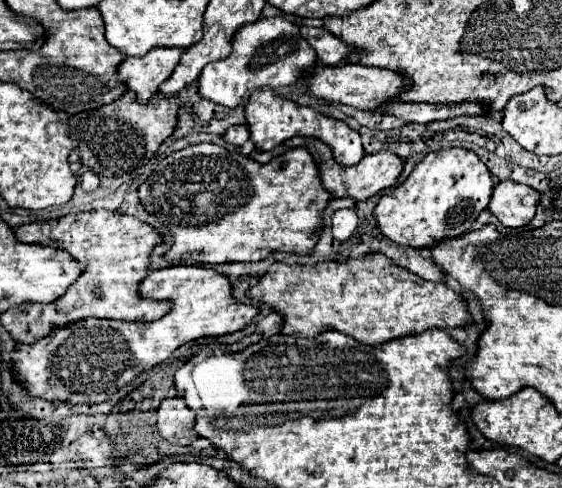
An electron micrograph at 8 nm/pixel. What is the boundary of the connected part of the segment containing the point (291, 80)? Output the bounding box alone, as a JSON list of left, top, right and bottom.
[198,17,318,107]

